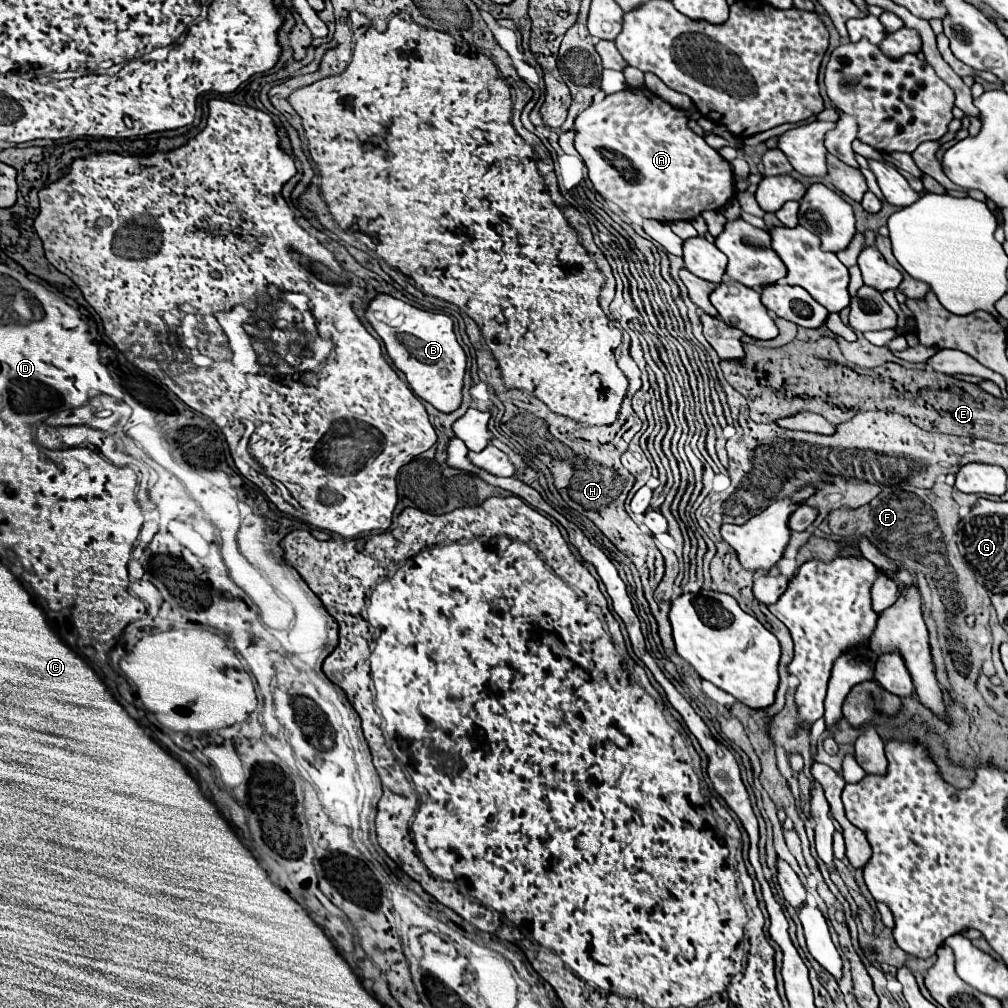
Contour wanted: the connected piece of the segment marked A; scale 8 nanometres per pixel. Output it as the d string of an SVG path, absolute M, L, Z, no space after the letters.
M625 89L593 101L575 119L575 149L583 157L589 179L599 195L613 201L625 213L639 213L647 219L663 223L691 221L703 211L723 209L735 195L735 179L731 165L687 127L683 109L677 109L655 97L649 89Z

